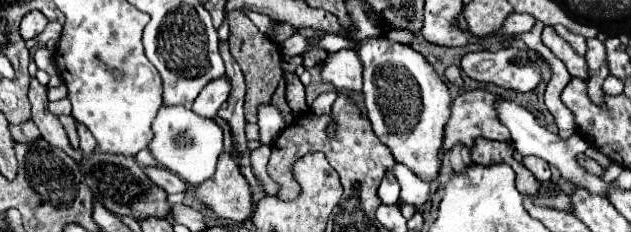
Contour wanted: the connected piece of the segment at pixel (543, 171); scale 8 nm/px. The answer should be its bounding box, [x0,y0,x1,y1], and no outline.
[523,156,551,182]

